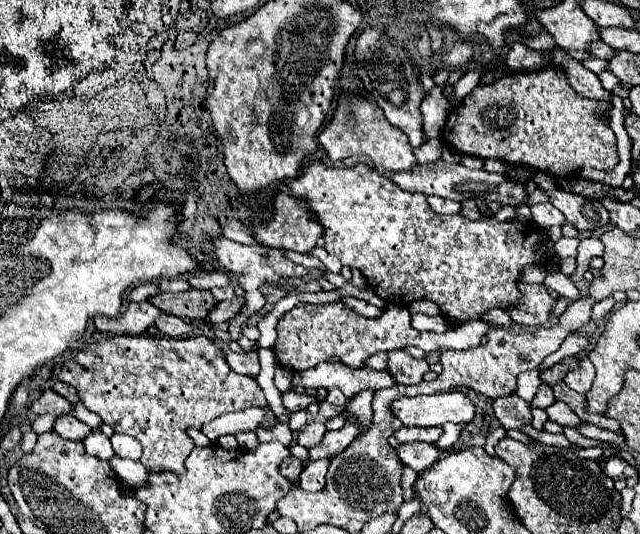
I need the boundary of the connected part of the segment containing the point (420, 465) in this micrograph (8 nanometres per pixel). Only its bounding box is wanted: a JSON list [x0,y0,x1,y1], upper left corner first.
[396,443,442,473]

